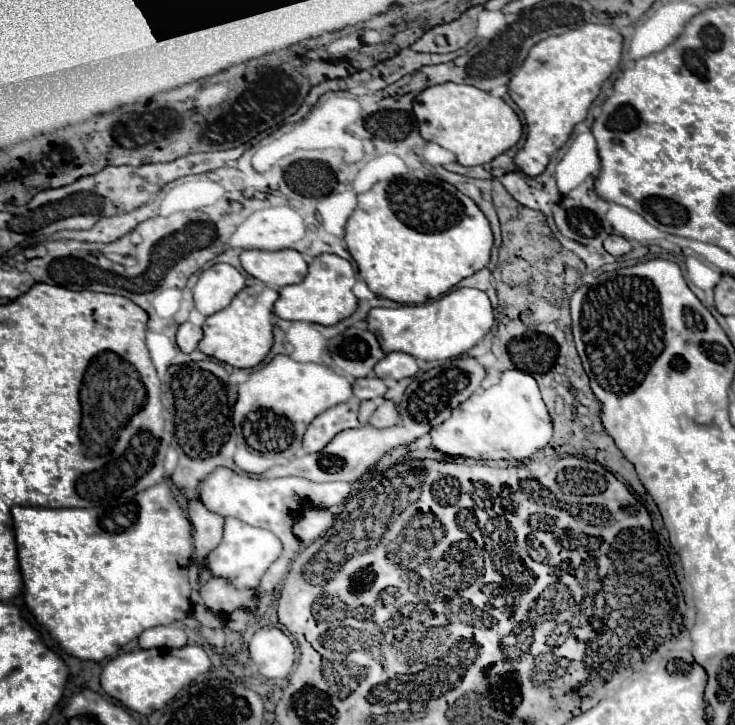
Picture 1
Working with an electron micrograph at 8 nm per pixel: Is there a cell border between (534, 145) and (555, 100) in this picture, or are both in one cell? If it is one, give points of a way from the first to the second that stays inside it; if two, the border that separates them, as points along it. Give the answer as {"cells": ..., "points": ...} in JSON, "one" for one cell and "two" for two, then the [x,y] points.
{"cells":"one","points":[[542,122]]}

